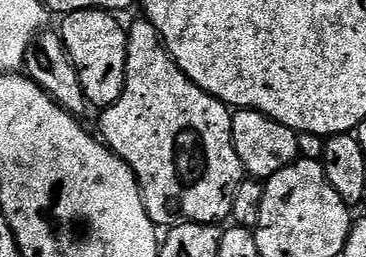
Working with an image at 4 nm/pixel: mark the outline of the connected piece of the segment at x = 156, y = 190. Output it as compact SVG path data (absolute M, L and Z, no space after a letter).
M143 17L137 19L133 27L127 28L124 88L114 105L99 112L99 138L135 173L144 208L153 223L164 229L177 223L219 224L219 219L227 220L231 216L234 193L238 193L238 185L242 185L246 178L242 161L234 149L233 112L221 99L215 99L194 85L164 48L158 29Z

